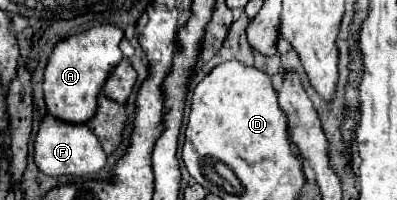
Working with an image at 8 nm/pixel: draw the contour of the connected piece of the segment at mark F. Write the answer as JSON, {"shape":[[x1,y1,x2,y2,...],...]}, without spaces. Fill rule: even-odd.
{"shape":[[46,115,34,139,34,161,38,169,50,177,92,177,104,169,106,153,86,125,62,125,62,121,54,121,54,117]]}

